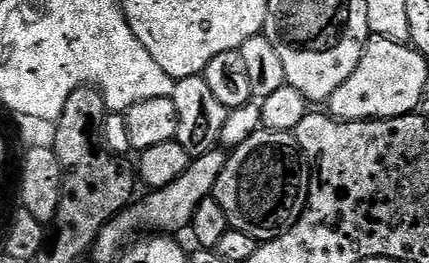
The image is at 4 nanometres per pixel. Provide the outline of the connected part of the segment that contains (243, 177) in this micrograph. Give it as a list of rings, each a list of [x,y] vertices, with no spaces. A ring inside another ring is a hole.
[[[259,129],[232,150],[212,197],[224,208],[231,230],[248,232],[259,244],[271,242],[298,223],[310,195],[310,171],[293,133]]]

